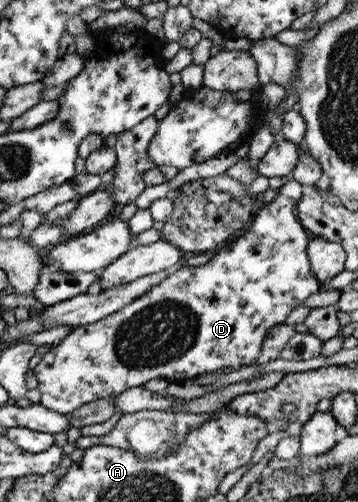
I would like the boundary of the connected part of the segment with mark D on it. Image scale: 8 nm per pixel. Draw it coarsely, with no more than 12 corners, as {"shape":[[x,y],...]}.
{"shape":[[289,177],[248,230],[72,328],[33,369],[69,415],[237,371],[321,286]]}

